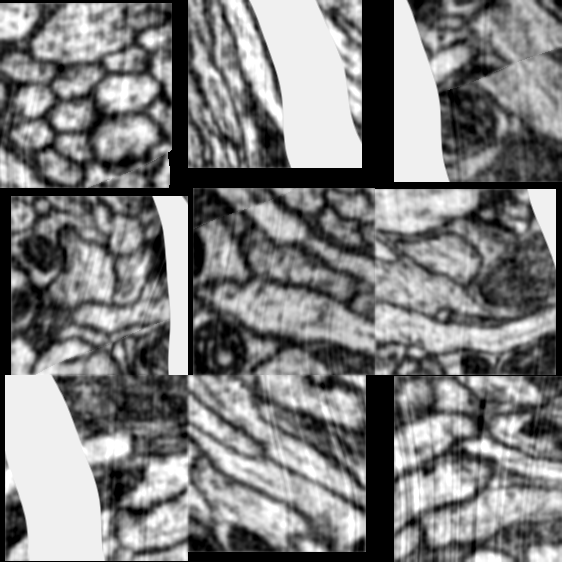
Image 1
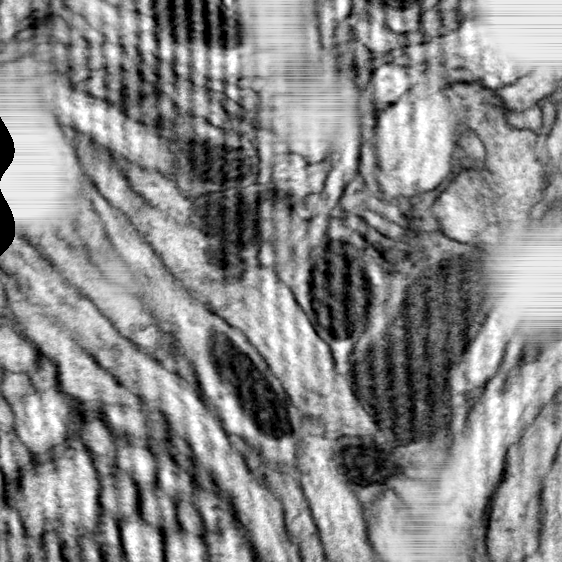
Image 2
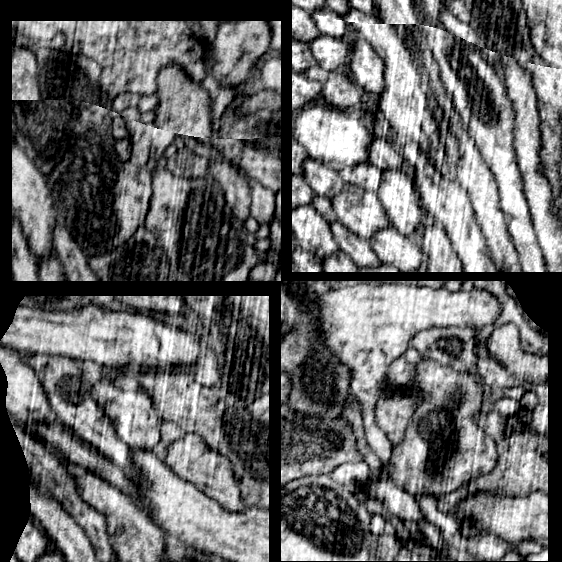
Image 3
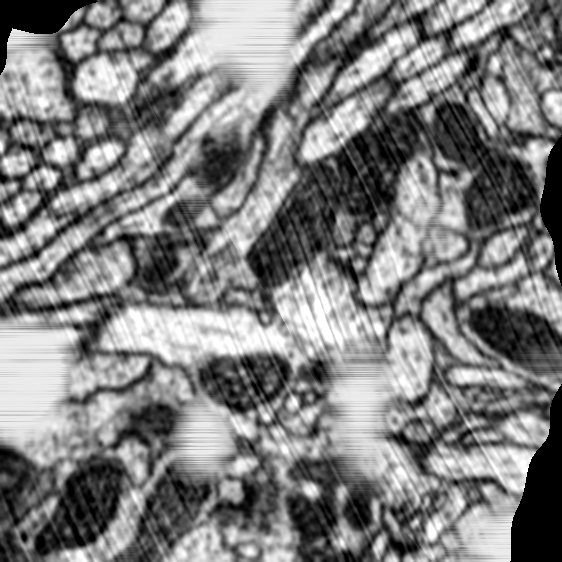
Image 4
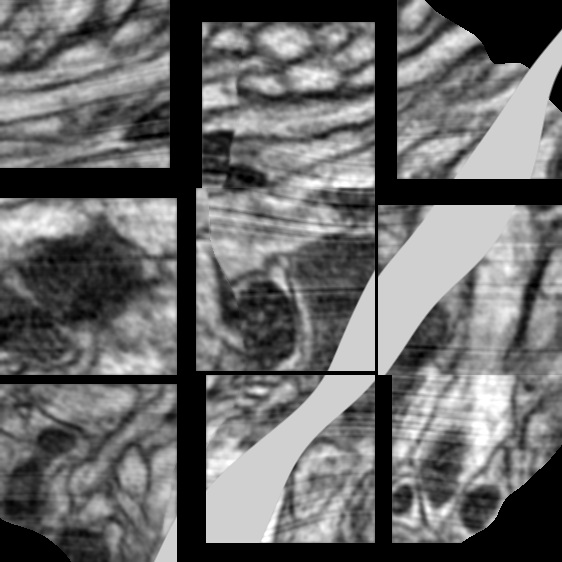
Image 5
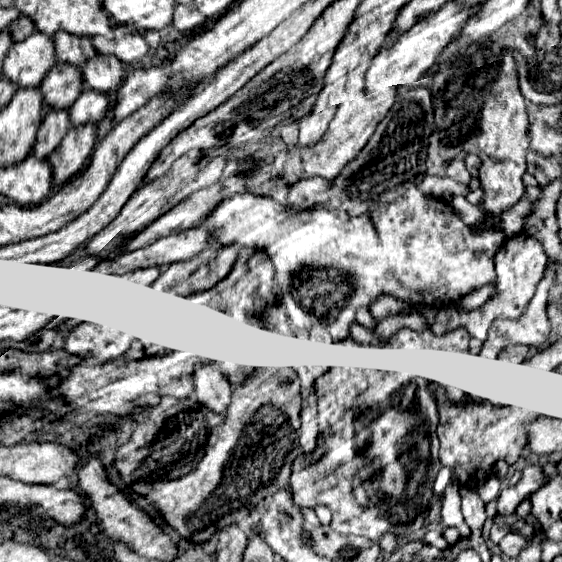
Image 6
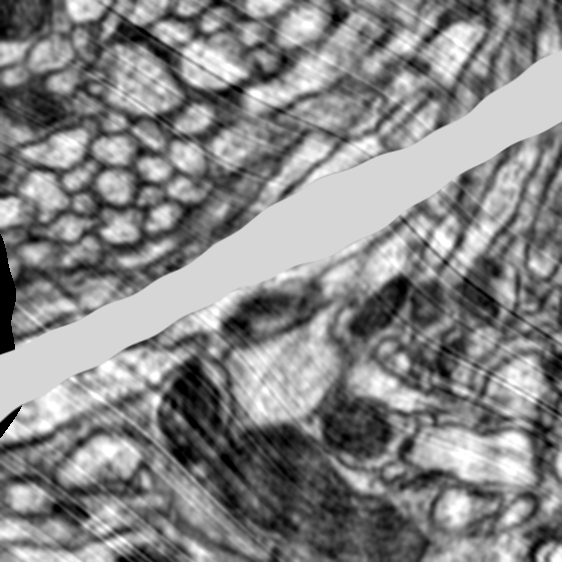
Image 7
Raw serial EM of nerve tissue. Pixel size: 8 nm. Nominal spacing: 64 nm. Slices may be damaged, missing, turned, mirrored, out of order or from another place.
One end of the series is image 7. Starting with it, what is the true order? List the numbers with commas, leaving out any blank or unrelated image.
7, 1, 2, 5, 3, 4, 6

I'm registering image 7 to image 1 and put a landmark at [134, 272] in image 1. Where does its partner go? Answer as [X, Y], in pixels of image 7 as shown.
[468, 369]

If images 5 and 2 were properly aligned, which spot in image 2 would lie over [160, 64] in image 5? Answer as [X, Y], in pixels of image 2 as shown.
[186, 416]

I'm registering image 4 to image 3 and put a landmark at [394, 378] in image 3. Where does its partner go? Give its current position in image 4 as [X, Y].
[249, 535]

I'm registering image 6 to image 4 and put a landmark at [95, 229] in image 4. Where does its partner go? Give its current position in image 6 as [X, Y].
[153, 156]

